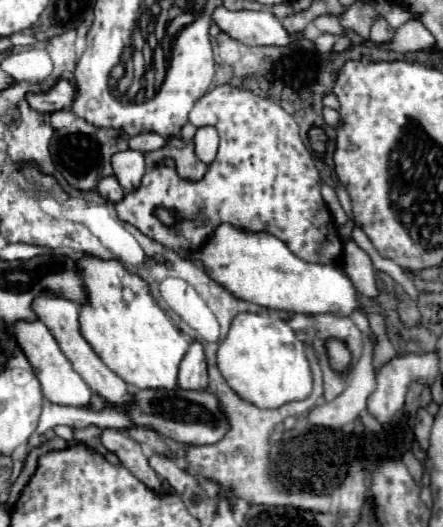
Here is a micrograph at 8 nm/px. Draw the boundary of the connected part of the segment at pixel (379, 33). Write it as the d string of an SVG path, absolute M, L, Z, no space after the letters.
M377 18L375 24L373 24L373 28L371 28L369 40L373 44L387 44L387 42L393 40L393 34L395 34L395 30L387 24L387 20L385 18Z

